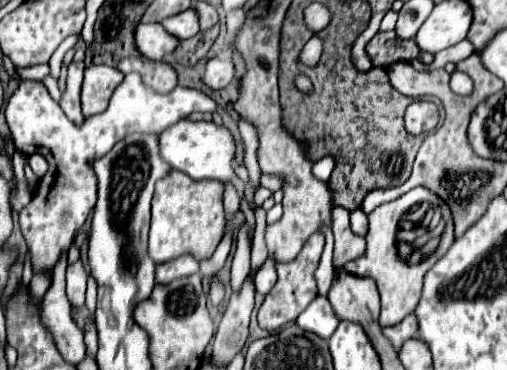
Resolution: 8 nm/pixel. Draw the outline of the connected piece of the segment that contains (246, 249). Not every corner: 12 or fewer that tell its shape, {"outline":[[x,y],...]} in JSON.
{"outline":[[247,224],[238,228],[232,258],[232,290],[238,290],[250,272]]}

